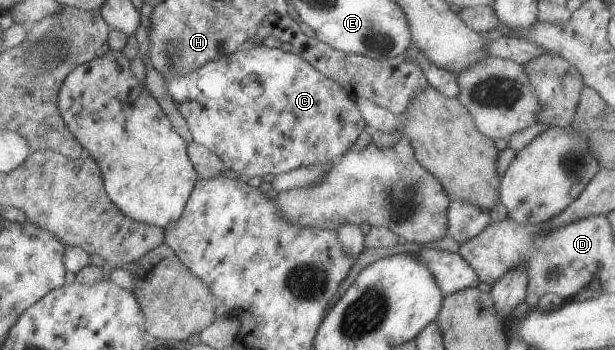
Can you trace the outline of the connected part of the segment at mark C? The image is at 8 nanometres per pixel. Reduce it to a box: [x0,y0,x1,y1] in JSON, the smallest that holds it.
[166,45,366,179]

